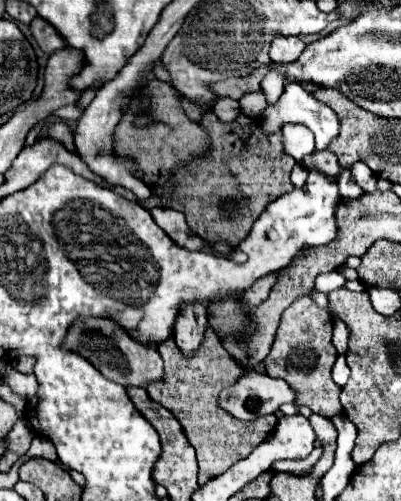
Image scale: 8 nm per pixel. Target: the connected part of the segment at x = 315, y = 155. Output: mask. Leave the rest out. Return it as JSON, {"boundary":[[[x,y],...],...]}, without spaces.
{"boundary":[[[330,150],[312,152],[312,154],[304,156],[304,158],[300,160],[300,166],[306,168],[308,172],[312,170],[312,166],[316,166],[316,170],[324,170],[324,174],[328,174],[328,176],[340,174],[340,166],[336,168],[336,156],[334,156]]]}

